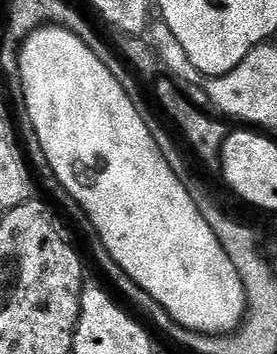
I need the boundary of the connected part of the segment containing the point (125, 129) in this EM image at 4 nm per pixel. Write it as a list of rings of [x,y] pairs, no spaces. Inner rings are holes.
[[[46,24],[41,30],[33,30],[32,35],[21,45],[18,57],[20,60],[20,90],[28,109],[30,124],[34,124],[38,144],[42,144],[42,152],[46,152],[46,160],[50,164],[57,182],[60,183],[61,191],[68,194],[77,207],[80,205],[84,209],[89,224],[100,233],[97,234],[100,243],[104,245],[106,252],[110,252],[110,256],[116,263],[124,269],[125,279],[131,280],[135,285],[143,288],[154,300],[158,300],[158,304],[162,304],[162,308],[166,308],[166,312],[179,326],[185,326],[187,330],[194,330],[198,334],[213,336],[233,333],[244,321],[246,303],[242,280],[238,276],[230,256],[226,256],[218,236],[214,236],[210,224],[206,224],[202,212],[198,212],[198,208],[182,179],[173,172],[170,164],[166,164],[158,144],[154,144],[154,136],[150,136],[150,128],[146,128],[146,120],[142,120],[136,102],[125,92],[124,86],[118,84],[118,80],[112,75],[110,68],[106,68],[106,64],[102,60],[98,60],[98,56],[94,56],[92,49],[77,34],[51,24]]]

